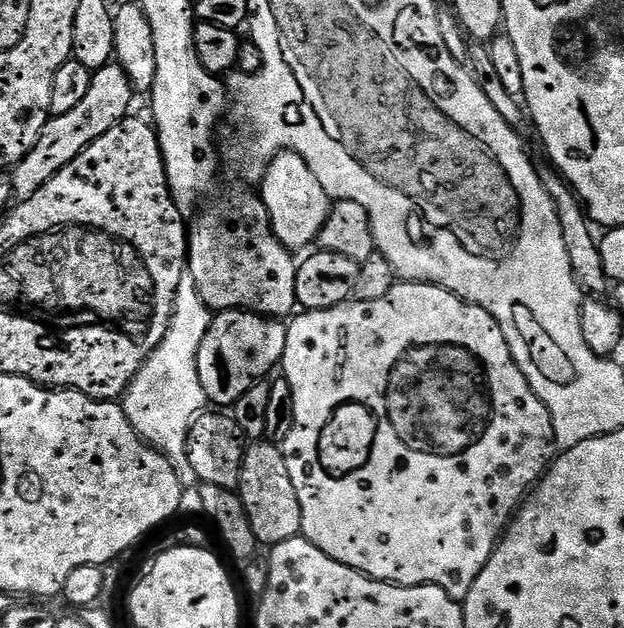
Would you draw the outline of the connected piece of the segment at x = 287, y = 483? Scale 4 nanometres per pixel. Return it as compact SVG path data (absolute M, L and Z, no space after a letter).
M253 443L245 450L239 496L247 511L247 519L251 519L251 531L255 531L255 539L262 546L272 547L287 539L298 536L301 532L301 512L299 499L295 495L295 486L291 484L291 475L287 475L287 463L283 459L280 448L273 443Z

